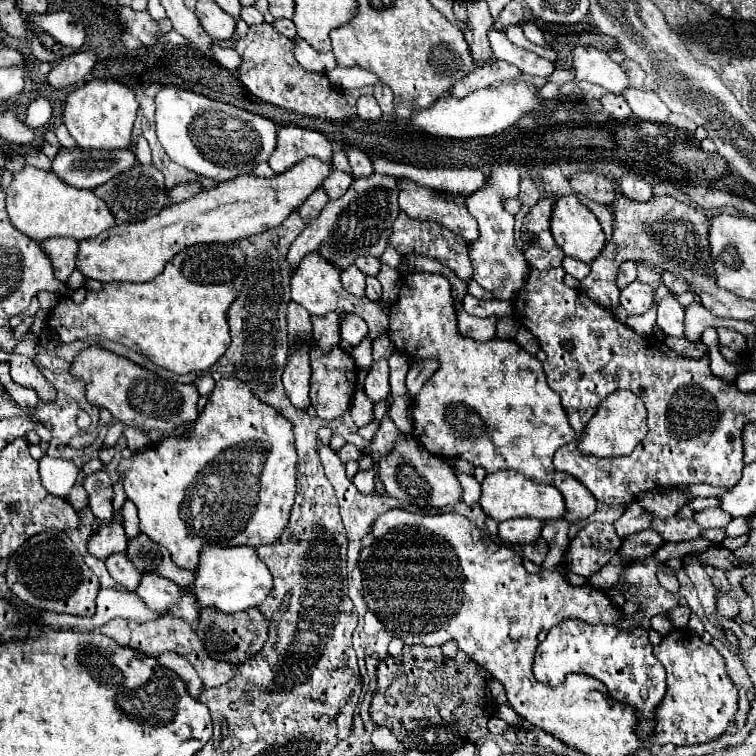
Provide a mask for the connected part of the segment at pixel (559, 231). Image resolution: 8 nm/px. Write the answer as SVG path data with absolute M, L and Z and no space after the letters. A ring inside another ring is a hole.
M563 195L555 199L551 233L567 257L585 263L591 263L605 245L601 223L575 195Z

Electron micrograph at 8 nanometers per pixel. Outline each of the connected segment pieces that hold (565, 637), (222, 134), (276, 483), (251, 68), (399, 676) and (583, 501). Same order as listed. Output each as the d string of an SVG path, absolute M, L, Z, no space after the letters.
M567 619L561 625L553 627L547 639L537 647L533 673L543 683L559 685L561 679L569 673L585 673L603 681L609 689L609 695L627 703L637 711L637 735L639 739L647 739L653 735L655 727L655 709L663 701L667 685L665 685L665 669L653 655L647 629L623 631L611 625L589 625L579 619Z
M163 87L155 95L155 133L175 163L215 181L253 173L257 163L267 161L277 141L273 121L179 87Z
M235 377L219 379L189 435L153 443L145 451L121 459L117 471L123 475L127 497L139 511L141 531L155 543L167 547L175 565L195 571L203 545L259 547L277 541L277 535L281 535L289 521L295 497L297 453L293 425L273 405L257 399L243 381Z
M271 23L251 25L249 33L237 41L235 51L241 55L241 65L237 69L241 83L247 91L265 103L275 107L291 109L307 117L321 117L329 121L339 121L353 117L357 113L343 93L339 93L323 73L303 69L293 57L293 41L279 35Z
M453 643L449 647L421 647L405 645L397 657L385 657L377 667L377 689L371 701L371 719L395 733L405 749L433 751L447 755L465 743L479 743L487 735L487 721L495 715L497 703L489 691L491 677L479 663L473 663L467 655L461 655Z
M557 471L553 475L553 485L561 491L565 499L565 515L563 515L565 521L575 523L575 521L581 521L593 515L597 501L593 499L587 487L581 487L581 483L577 483L577 479Z

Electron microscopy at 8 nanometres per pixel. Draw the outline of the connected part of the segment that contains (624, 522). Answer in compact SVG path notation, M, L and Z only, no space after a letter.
M635 501L635 503L631 503L631 505L625 509L625 513L613 523L613 527L615 527L617 535L621 535L621 537L625 539L625 537L629 537L629 535L633 535L633 533L637 533L637 531L643 531L643 529L651 527L651 521L653 521L653 515L647 513L647 511L641 507L641 503Z

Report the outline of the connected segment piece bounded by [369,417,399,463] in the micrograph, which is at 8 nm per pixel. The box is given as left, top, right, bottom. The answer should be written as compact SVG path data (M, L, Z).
M383 417L381 419L381 427L373 439L373 445L371 445L371 459L373 463L379 463L379 459L389 453L389 449L393 447L395 443L395 437L399 435L399 429L395 427L395 423L391 421L391 417Z

